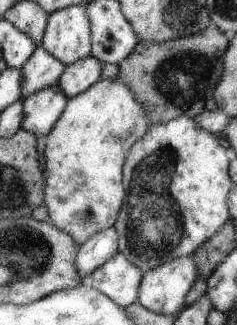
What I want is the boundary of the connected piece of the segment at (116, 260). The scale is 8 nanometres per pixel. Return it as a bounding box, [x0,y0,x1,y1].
[88,253,145,307]

